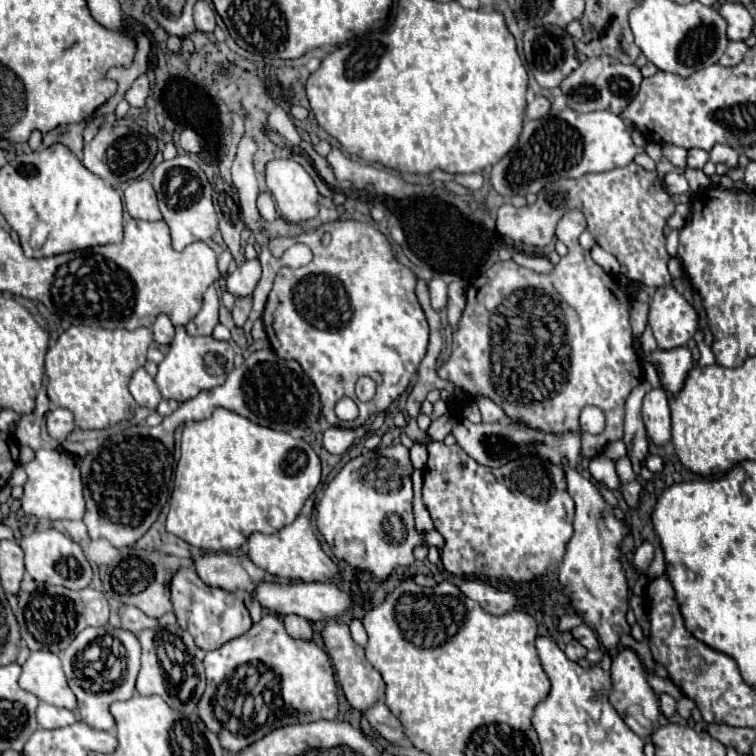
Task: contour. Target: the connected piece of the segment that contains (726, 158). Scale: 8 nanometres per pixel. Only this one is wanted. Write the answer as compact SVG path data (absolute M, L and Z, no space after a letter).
M715 145L711 151L709 151L709 157L713 163L725 163L725 165L737 165L737 157L739 153L729 147L729 145Z

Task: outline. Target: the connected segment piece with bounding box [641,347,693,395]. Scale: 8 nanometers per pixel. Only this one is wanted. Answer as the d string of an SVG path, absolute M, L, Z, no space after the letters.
M677 347L677 349L669 349L669 351L655 349L651 353L643 353L641 357L647 363L655 365L655 369L659 371L659 377L663 381L661 387L671 395L677 395L683 389L685 379L693 367L691 351L687 347Z

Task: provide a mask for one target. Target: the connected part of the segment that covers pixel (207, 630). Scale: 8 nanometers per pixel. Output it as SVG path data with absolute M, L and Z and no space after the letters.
M191 567L179 569L179 573L175 573L171 581L171 601L173 601L179 625L193 635L197 647L201 647L203 651L219 649L227 641L247 633L253 625L249 611L245 609L243 601L235 593L223 591L219 587L203 585L199 575Z

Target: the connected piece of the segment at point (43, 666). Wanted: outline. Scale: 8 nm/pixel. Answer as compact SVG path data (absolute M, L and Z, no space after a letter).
M33 651L23 665L19 685L49 705L69 711L77 709L77 699L67 685L61 661L55 653Z

